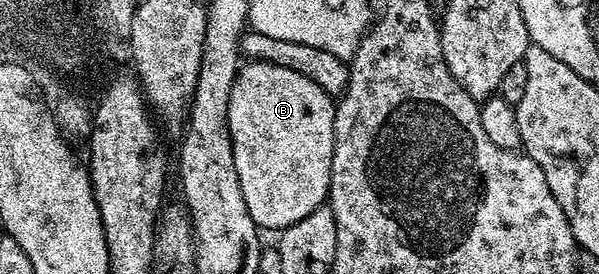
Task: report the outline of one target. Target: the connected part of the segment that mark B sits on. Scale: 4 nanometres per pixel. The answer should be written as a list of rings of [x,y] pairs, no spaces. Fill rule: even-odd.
[[[253,61],[244,64],[229,95],[229,131],[233,147],[233,163],[245,195],[245,207],[260,230],[282,231],[293,223],[301,223],[305,215],[317,211],[328,200],[331,191],[331,168],[335,154],[336,102],[317,83],[277,67],[273,63]]]

